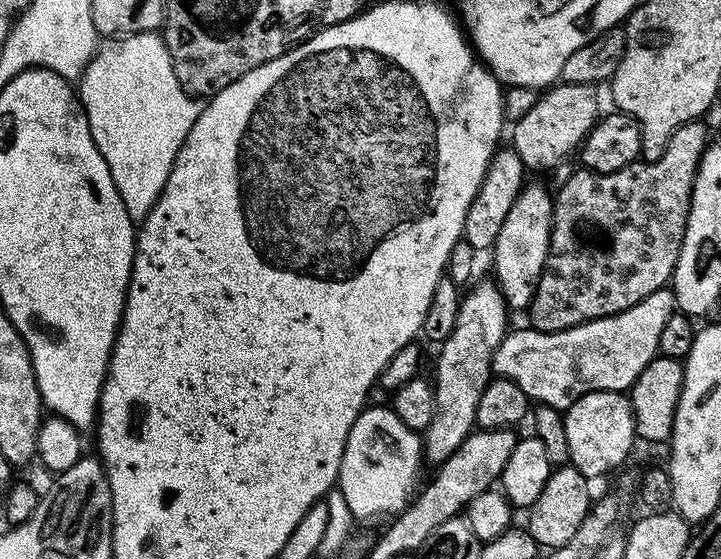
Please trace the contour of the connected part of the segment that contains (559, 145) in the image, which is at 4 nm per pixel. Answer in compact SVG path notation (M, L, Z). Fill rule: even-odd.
M560 82L537 95L534 106L510 128L510 147L522 158L525 169L540 172L543 168L556 168L571 152L573 155L579 149L602 112L596 92L591 84Z

